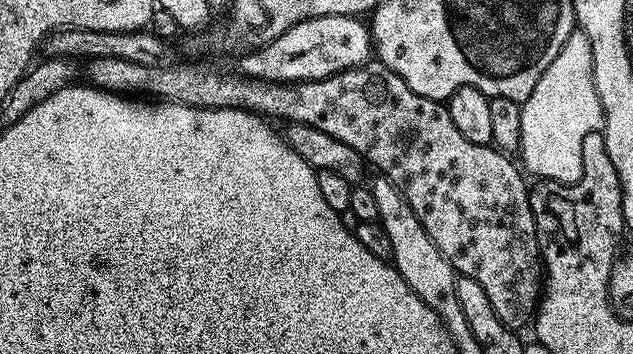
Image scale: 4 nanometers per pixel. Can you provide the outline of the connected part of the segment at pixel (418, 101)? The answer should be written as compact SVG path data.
M91 58L84 61L83 67L85 67L85 76L89 79L86 81L92 87L101 88L105 92L128 94L133 98L156 98L161 102L186 104L192 108L230 108L231 110L255 112L266 118L278 116L279 119L285 120L284 122L289 124L306 124L315 130L323 130L323 134L331 134L331 138L339 138L339 142L347 142L347 146L351 146L351 150L355 150L365 159L366 165L373 167L374 164L381 171L378 173L384 179L390 180L400 190L405 201L411 206L411 210L415 210L415 218L419 218L419 222L423 222L423 230L427 230L427 238L431 238L431 242L435 242L435 246L439 246L439 254L443 254L443 258L447 258L447 262L453 267L454 272L467 278L475 278L475 282L479 282L479 286L483 286L483 291L486 292L487 299L491 301L495 314L499 314L499 318L507 327L521 330L521 327L528 320L530 323L534 319L543 291L543 261L537 242L537 223L533 221L533 211L529 205L530 185L528 183L525 185L524 178L526 179L526 177L523 175L522 169L516 163L513 165L509 161L512 159L506 153L498 152L496 148L488 144L467 142L467 138L463 138L463 134L459 134L455 122L451 122L449 109L442 101L423 98L423 94L415 94L415 90L411 90L411 86L407 86L407 82L403 82L403 78L399 78L399 74L395 74L380 62L366 62L359 68L348 68L322 80L278 82L248 76L236 67L233 67L234 69L220 68L219 65L212 64L209 60L197 60L201 58L185 59L189 60L183 61L182 64L165 64L166 62L144 64L143 62L127 62L127 58Z

